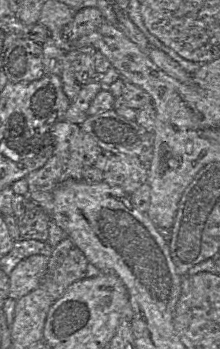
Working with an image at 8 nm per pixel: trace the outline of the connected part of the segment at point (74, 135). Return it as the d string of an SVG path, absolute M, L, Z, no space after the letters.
M65 120L55 123L50 128L49 134L53 140L54 148L51 157L41 168L30 172L25 180L28 184L27 196L29 200L51 216L54 189L67 180L82 180L84 168L93 166L102 149L90 135L81 130L78 124Z

